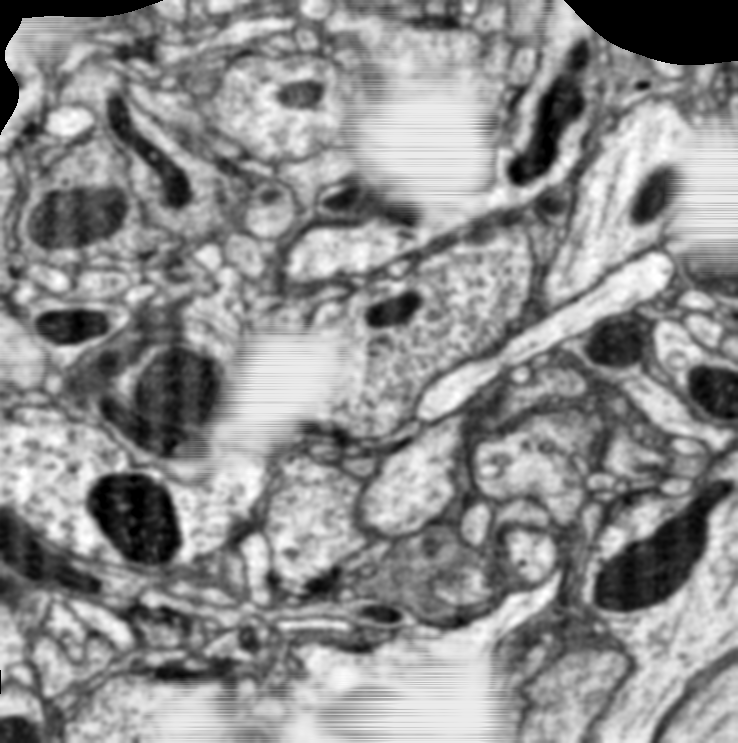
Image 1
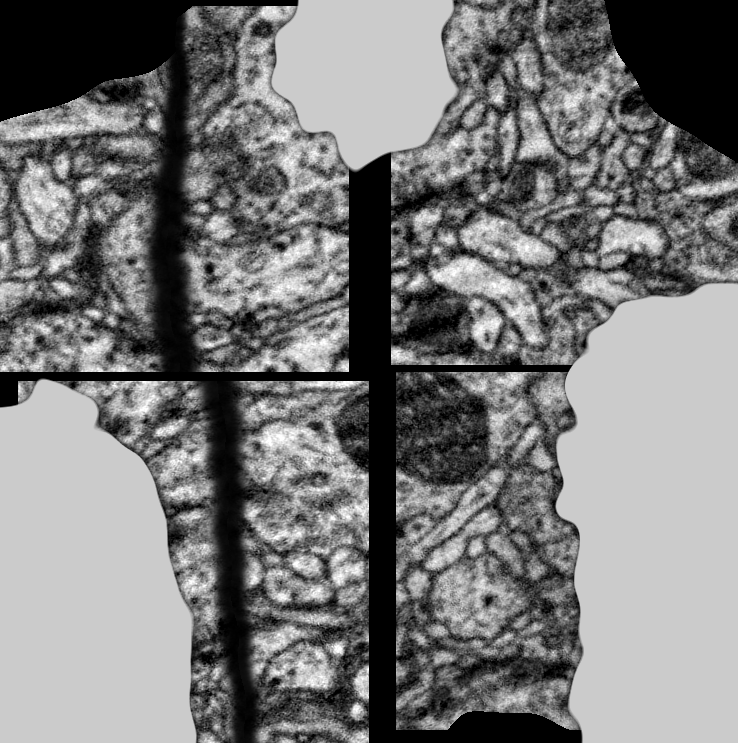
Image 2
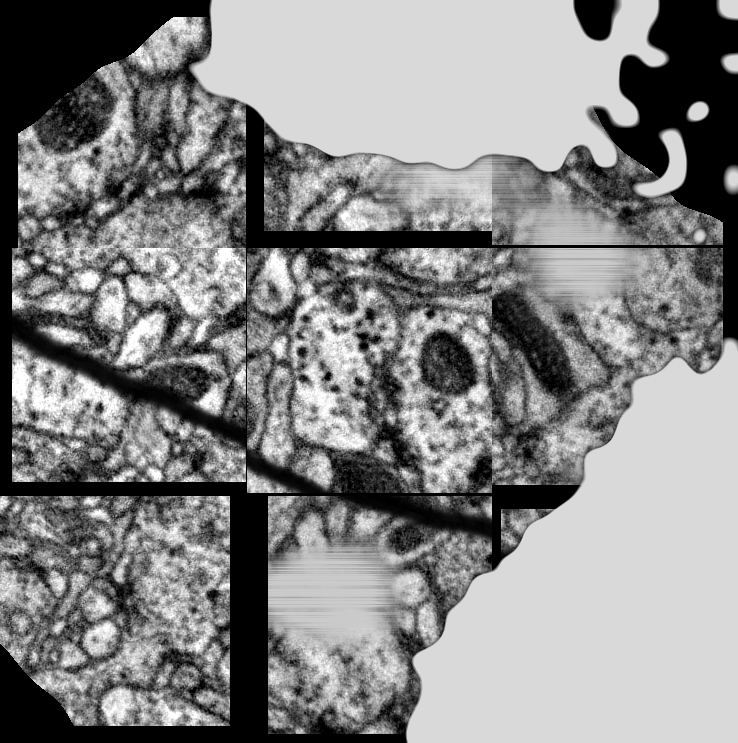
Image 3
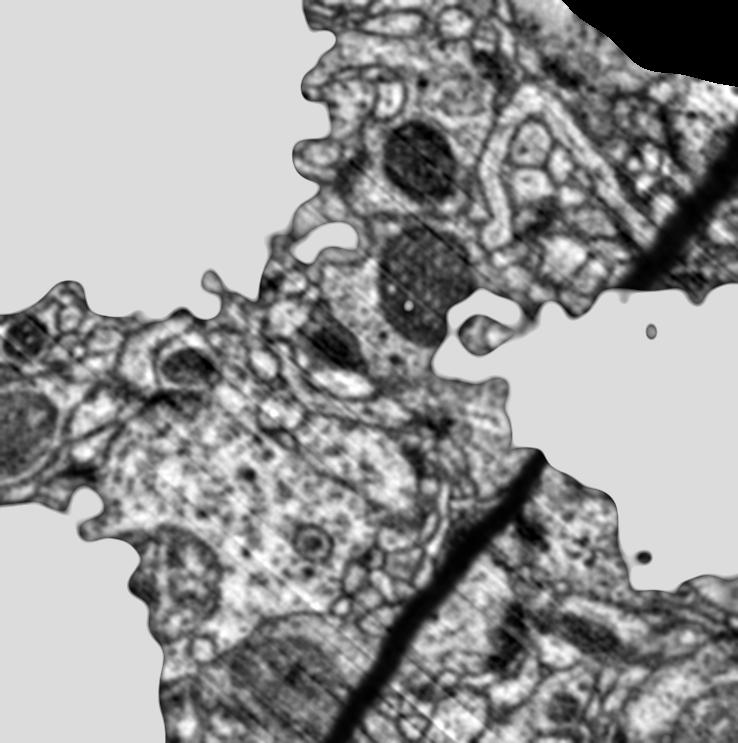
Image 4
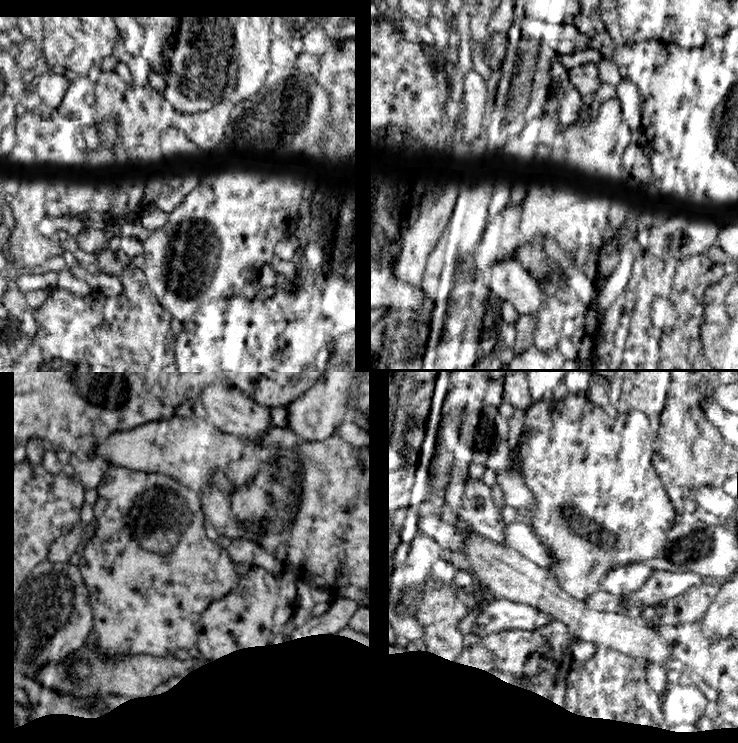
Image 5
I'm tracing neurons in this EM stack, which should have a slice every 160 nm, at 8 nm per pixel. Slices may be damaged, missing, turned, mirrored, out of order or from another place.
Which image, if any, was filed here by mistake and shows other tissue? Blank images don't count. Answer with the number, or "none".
1

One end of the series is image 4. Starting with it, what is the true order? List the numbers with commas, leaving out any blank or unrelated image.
4, 2, 3, 5

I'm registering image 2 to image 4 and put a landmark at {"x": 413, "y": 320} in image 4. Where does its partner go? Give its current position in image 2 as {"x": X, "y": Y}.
{"x": 403, "y": 389}

